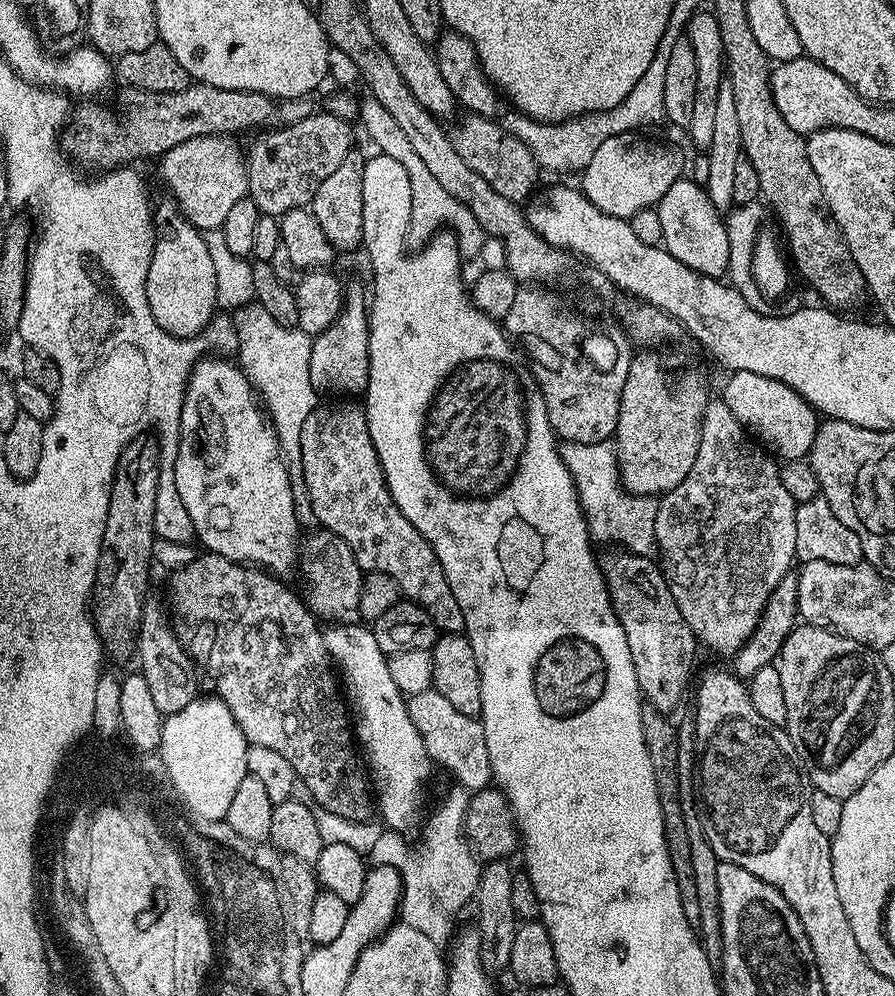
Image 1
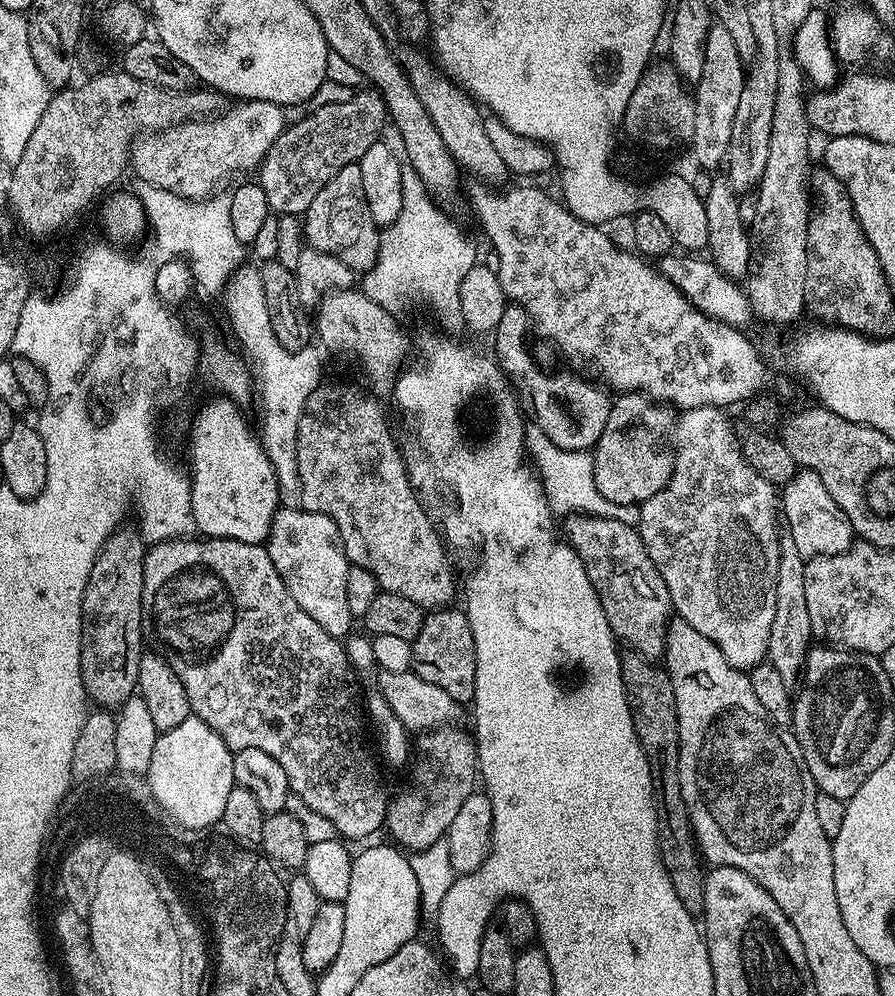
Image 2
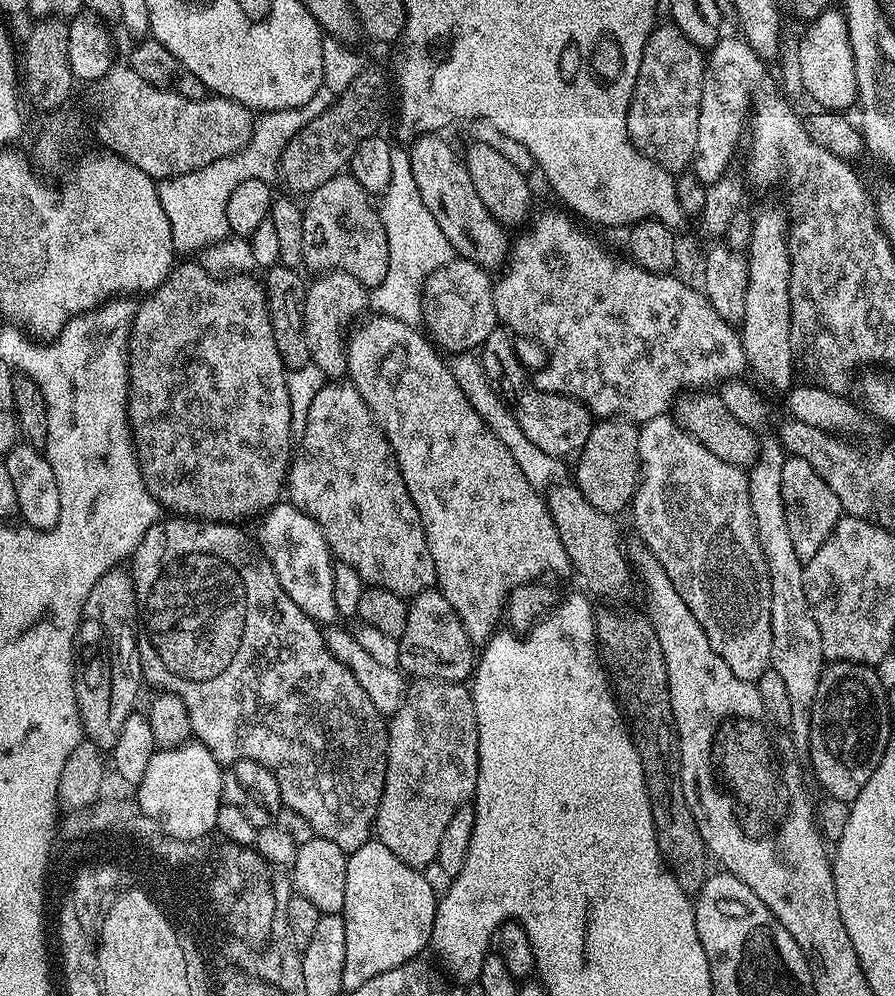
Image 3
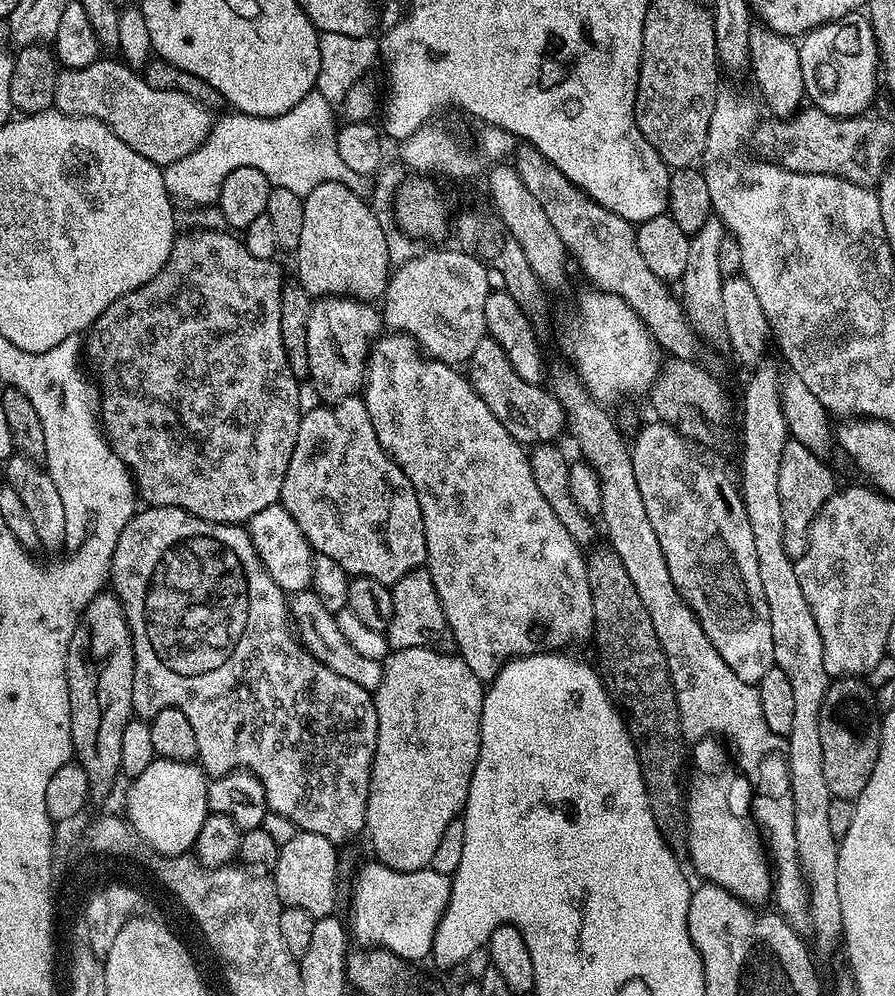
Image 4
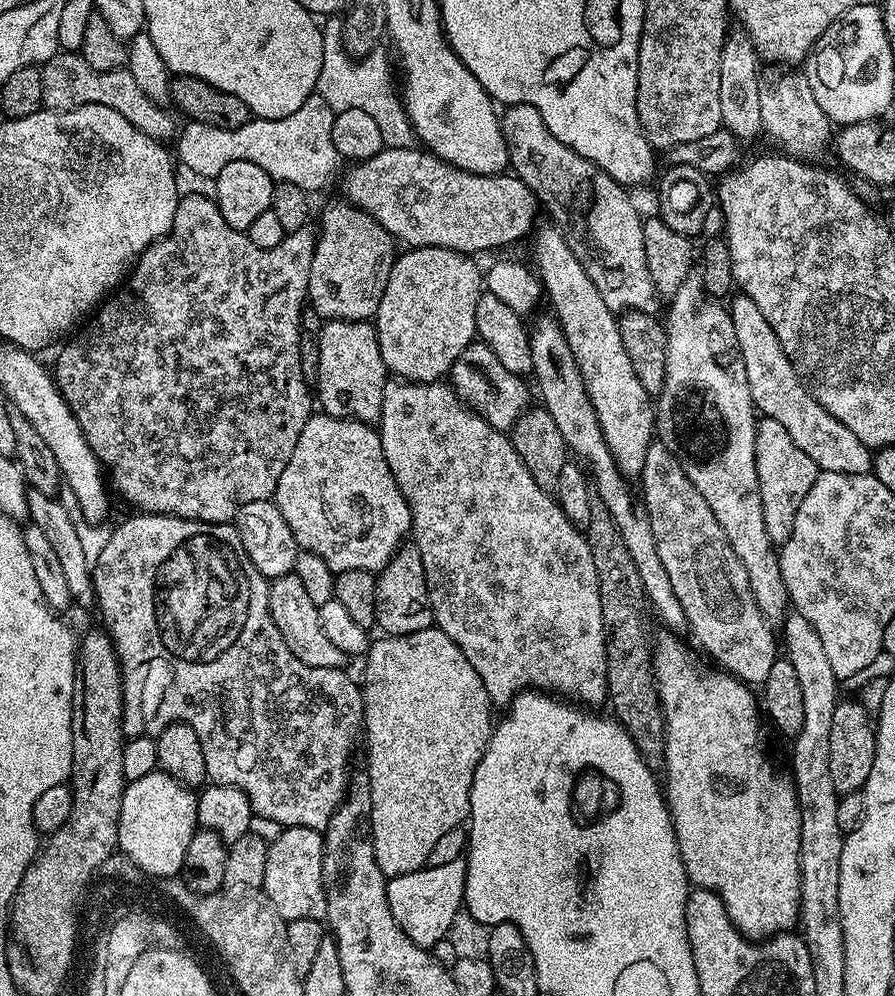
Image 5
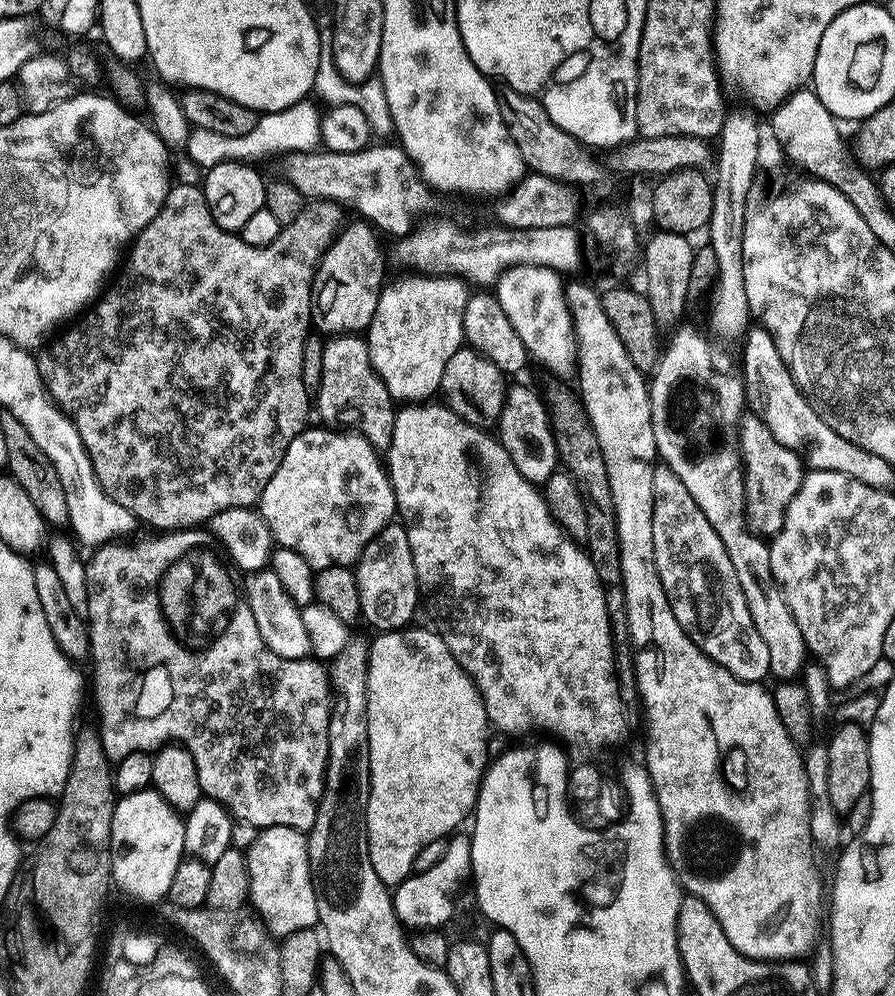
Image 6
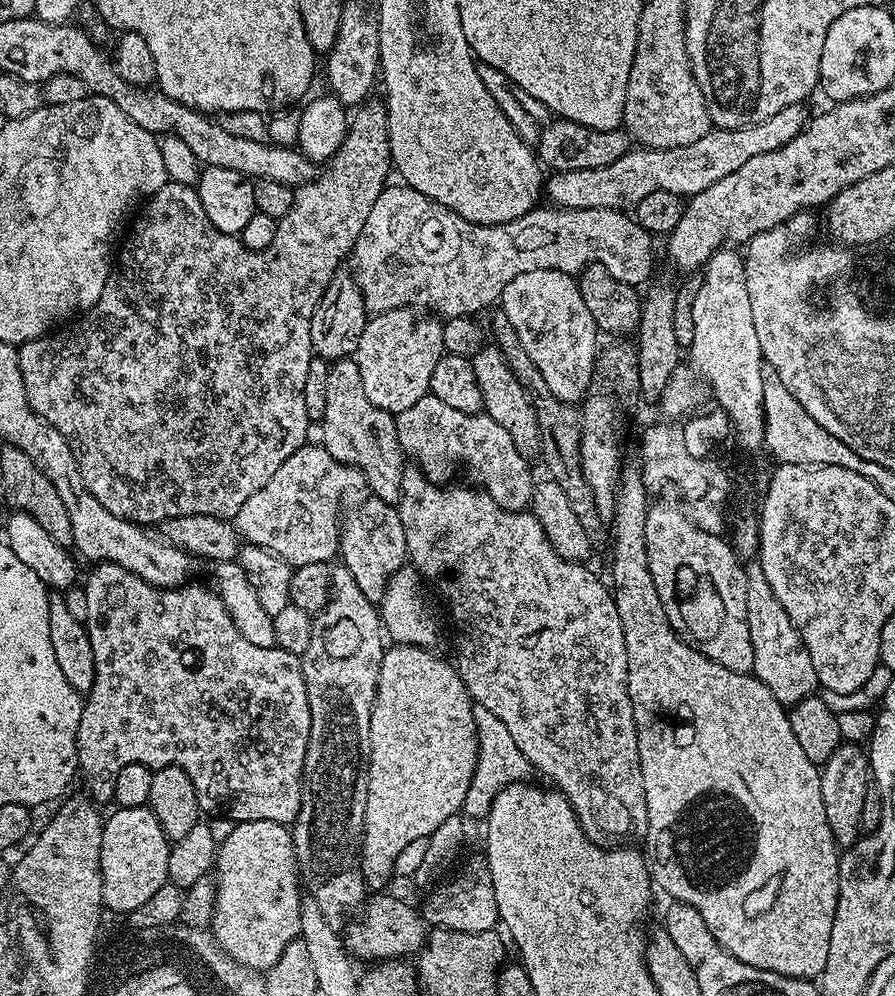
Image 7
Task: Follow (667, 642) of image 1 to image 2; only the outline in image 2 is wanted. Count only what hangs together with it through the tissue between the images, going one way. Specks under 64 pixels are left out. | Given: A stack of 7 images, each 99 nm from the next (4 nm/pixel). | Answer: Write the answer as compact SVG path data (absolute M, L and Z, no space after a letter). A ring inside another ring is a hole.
M583 514L569 515L563 521L562 528L568 543L572 545L586 570L586 578L590 578L598 594L598 602L602 602L602 610L606 610L606 622L610 622L610 630L616 635L617 641L645 660L659 661L664 655L668 624L674 618L674 609L670 590L666 590L666 582L662 582L662 574L658 574L658 566L654 566L639 531L626 522L618 522L614 516Z

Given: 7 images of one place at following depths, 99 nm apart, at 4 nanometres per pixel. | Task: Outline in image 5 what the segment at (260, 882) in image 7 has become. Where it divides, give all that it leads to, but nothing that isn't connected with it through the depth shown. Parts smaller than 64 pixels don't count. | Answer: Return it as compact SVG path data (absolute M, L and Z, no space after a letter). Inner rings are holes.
M284 828L276 841L268 844L266 868L264 874L263 895L281 921L287 922L298 918L310 918L323 921L326 917L326 894L322 882L322 854L324 853L324 837L315 828Z

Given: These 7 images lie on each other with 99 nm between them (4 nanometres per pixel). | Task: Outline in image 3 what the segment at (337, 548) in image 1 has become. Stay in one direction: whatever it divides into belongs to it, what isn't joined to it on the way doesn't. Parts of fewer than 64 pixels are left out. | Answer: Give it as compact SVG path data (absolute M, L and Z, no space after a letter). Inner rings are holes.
M277 502L263 513L258 543L264 557L274 566L282 590L290 594L290 599L298 610L320 624L328 624L337 619L334 606L334 557L328 548L322 530L302 510L290 502Z

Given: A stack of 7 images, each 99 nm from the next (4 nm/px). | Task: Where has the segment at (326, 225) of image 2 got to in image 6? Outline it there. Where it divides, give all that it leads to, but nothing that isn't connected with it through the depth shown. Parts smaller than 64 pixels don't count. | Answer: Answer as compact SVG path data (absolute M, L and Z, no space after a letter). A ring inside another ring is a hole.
M348 222L341 227L316 268L312 328L328 338L351 336L367 330L374 318L374 310L378 310L380 290L386 283L377 229L367 222L359 223Z

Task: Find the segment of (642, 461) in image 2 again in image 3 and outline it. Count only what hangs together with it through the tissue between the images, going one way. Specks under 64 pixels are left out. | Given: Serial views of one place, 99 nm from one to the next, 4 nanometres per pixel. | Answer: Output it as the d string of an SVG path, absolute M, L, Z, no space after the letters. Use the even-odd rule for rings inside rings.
M600 418L593 423L590 438L586 438L575 457L574 477L576 488L582 490L590 506L616 516L631 505L632 497L636 495L636 485L640 482L639 437L639 427L627 418Z

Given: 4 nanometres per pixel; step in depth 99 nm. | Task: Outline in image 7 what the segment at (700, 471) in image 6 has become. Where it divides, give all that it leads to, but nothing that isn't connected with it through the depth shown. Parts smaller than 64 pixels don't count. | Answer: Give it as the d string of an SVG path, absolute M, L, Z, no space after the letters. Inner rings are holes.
M759 563L747 565L748 589L746 590L746 622L750 626L750 642L754 642L754 666L751 675L778 698L778 702L791 706L802 702L807 696L817 691L818 681L814 674L814 662L810 662L810 654L790 618L786 618L786 610L782 610L782 602L774 598L774 590L770 590L770 582L766 582L766 574L762 574Z

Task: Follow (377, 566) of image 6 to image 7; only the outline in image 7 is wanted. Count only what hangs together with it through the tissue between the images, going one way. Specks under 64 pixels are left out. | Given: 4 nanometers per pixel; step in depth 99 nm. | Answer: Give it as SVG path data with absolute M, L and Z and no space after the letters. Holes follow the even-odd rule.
M367 498L357 508L352 508L343 513L340 525L340 550L338 553L343 567L350 570L354 582L358 582L358 590L366 594L366 598L373 602L380 601L384 596L386 586L392 575L400 568L405 567L408 551L406 550L406 534L402 534L402 518L398 518L395 506L375 498Z

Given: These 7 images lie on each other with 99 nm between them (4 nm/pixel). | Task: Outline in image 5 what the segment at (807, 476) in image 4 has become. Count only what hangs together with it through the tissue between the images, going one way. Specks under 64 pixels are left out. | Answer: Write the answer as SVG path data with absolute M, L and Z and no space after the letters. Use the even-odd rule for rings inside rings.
M761 417L757 421L755 434L755 464L759 488L761 490L766 532L768 532L768 536L772 539L773 544L781 546L785 544L790 534L793 533L794 517L797 514L798 506L802 504L803 498L813 486L820 471L816 463L807 457L802 450L799 450L798 446L794 444L793 439L786 434L786 428L782 426L780 422L775 422L774 419L768 417Z

